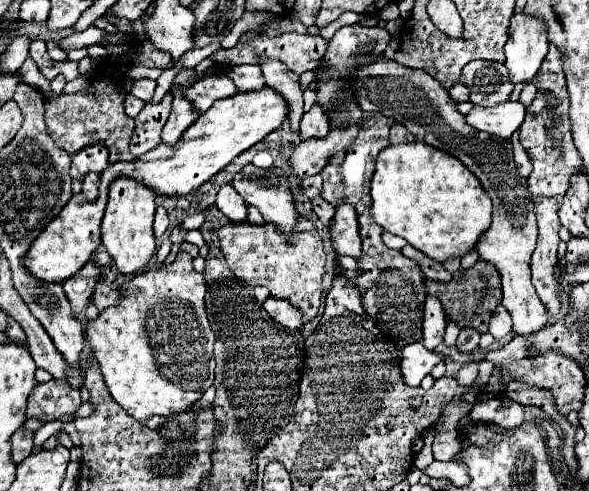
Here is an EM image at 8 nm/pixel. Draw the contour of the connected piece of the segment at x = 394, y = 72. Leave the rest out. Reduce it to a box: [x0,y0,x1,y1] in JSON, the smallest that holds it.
[351,54,547,336]

